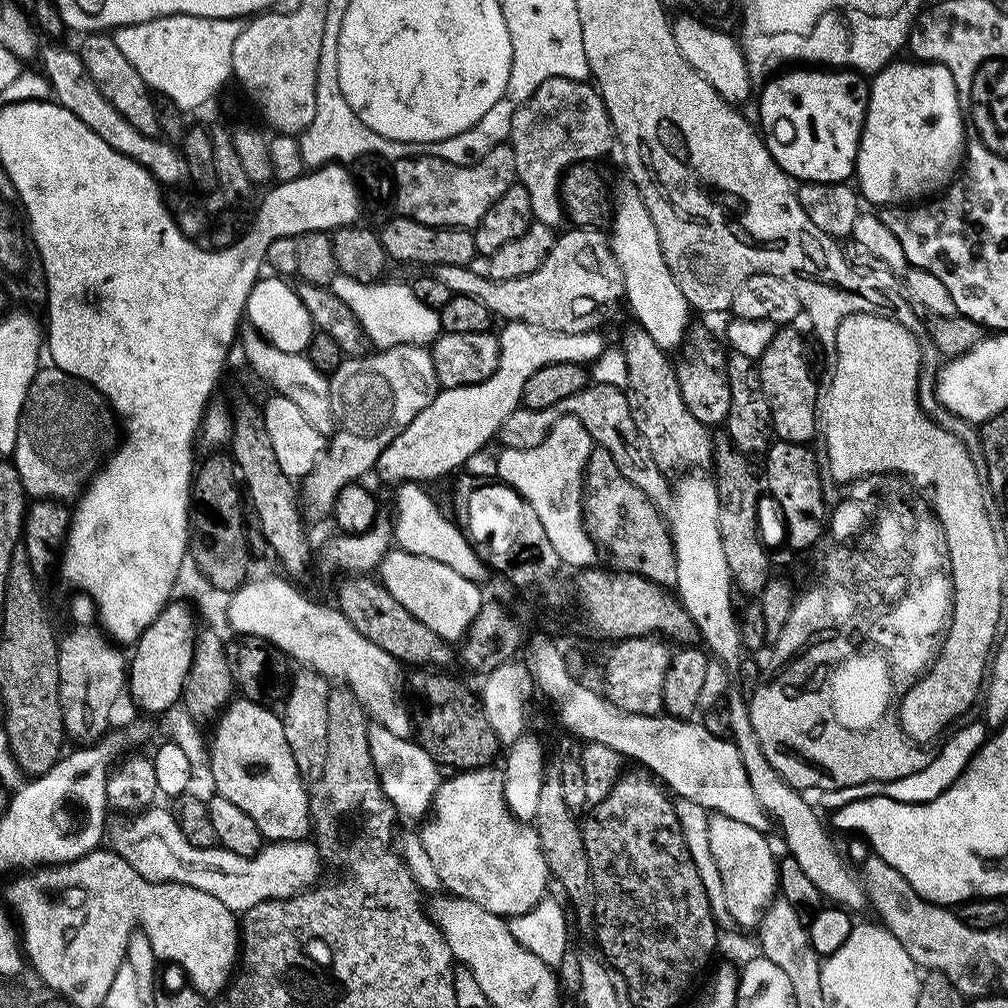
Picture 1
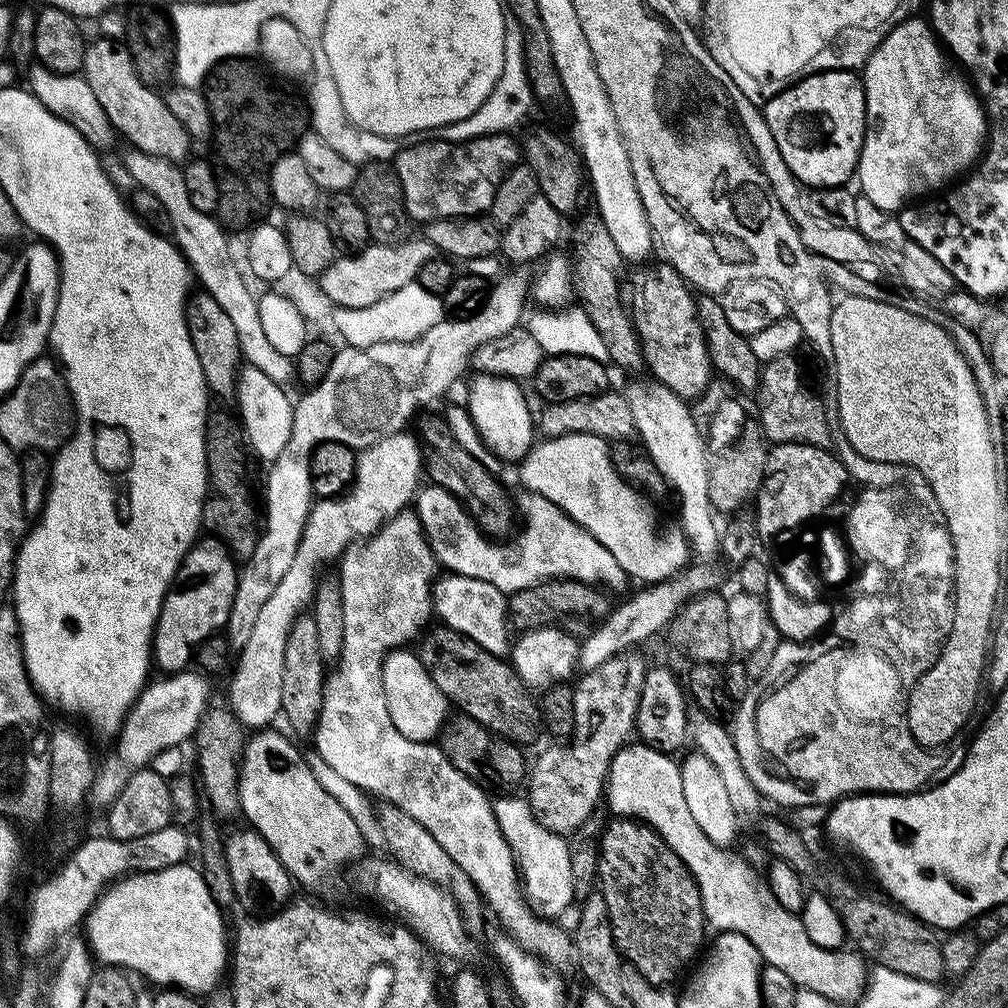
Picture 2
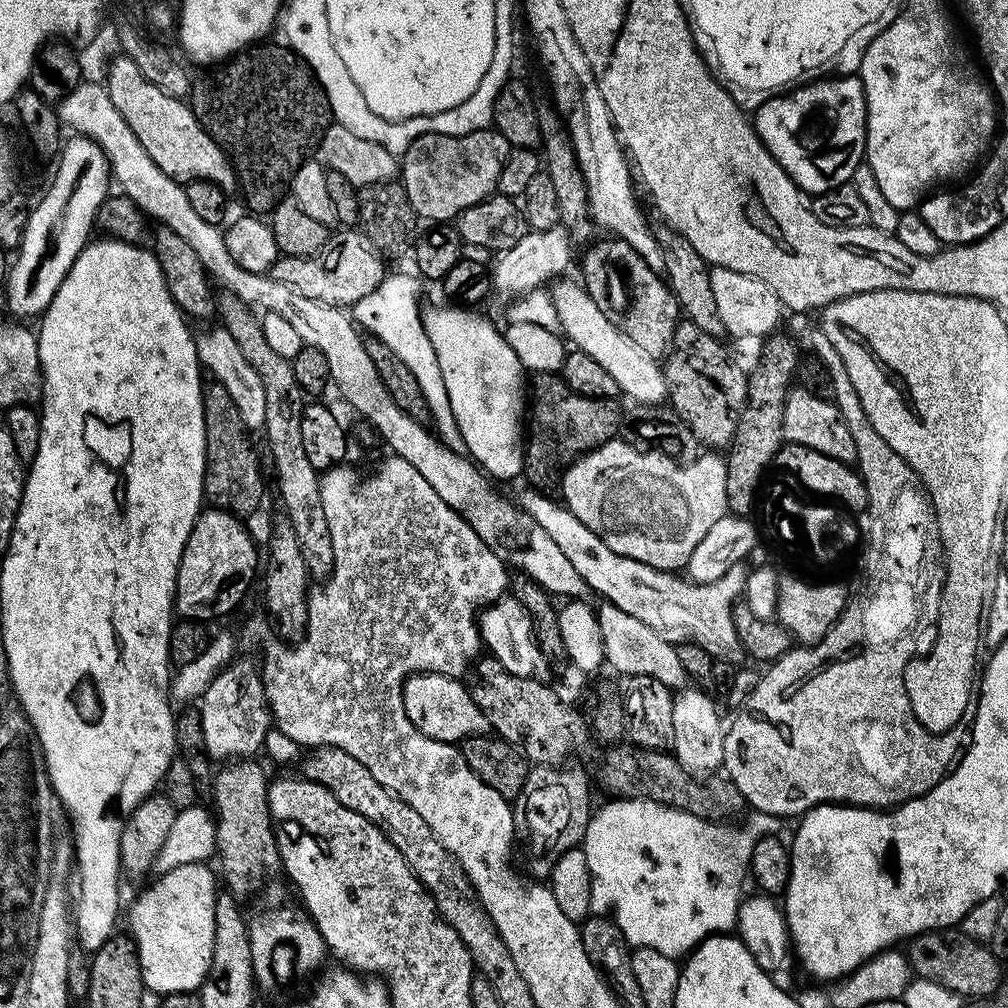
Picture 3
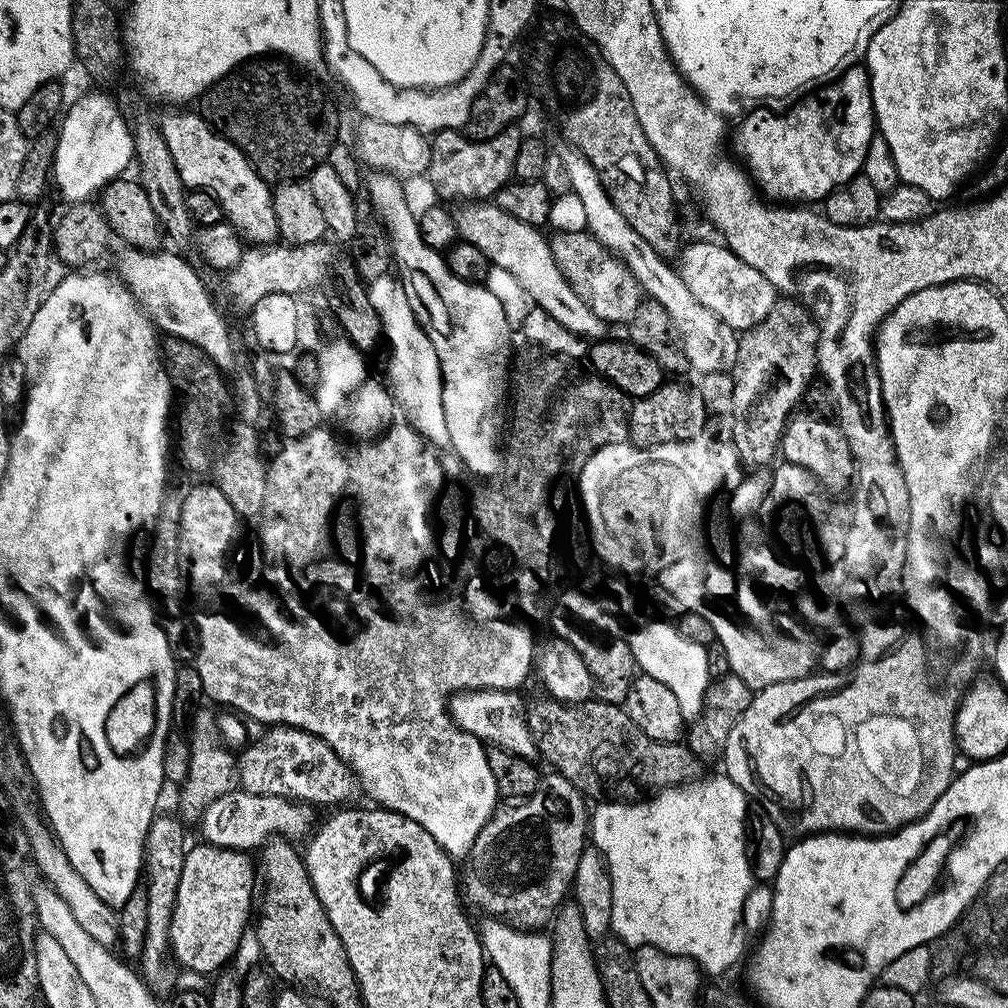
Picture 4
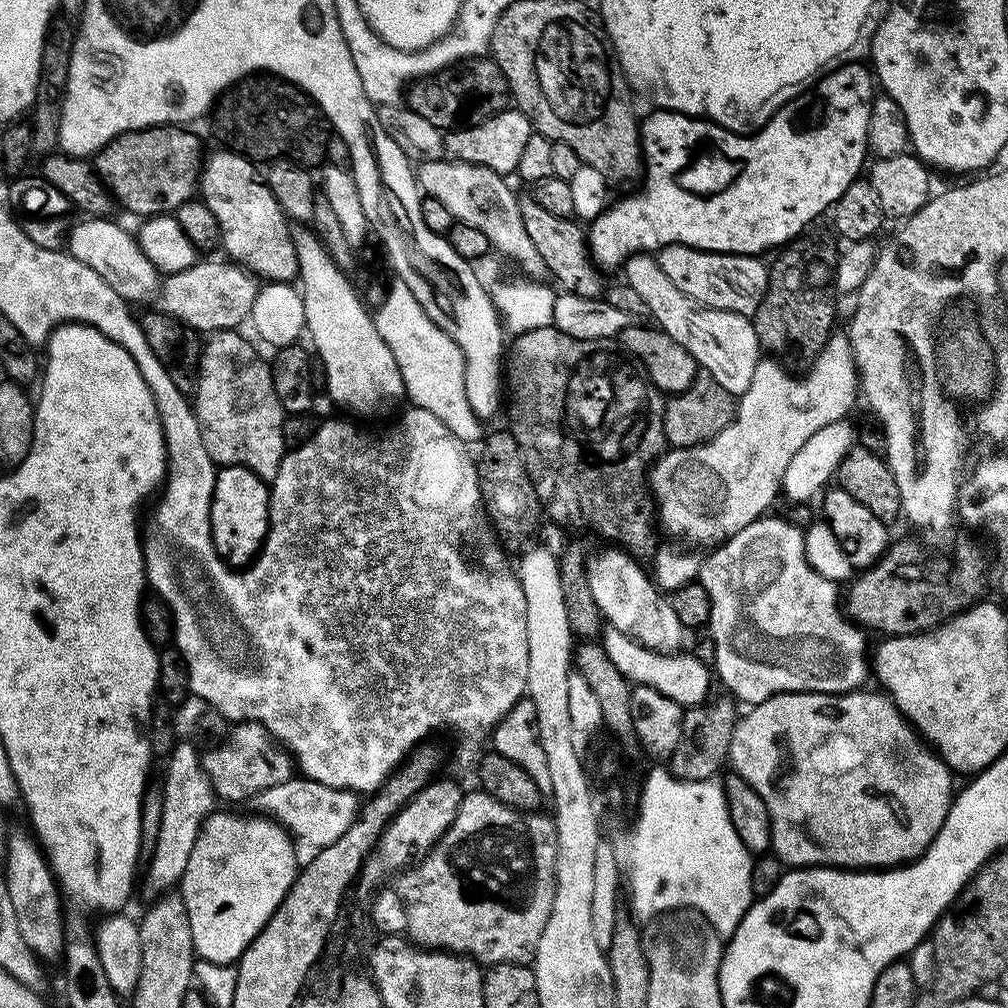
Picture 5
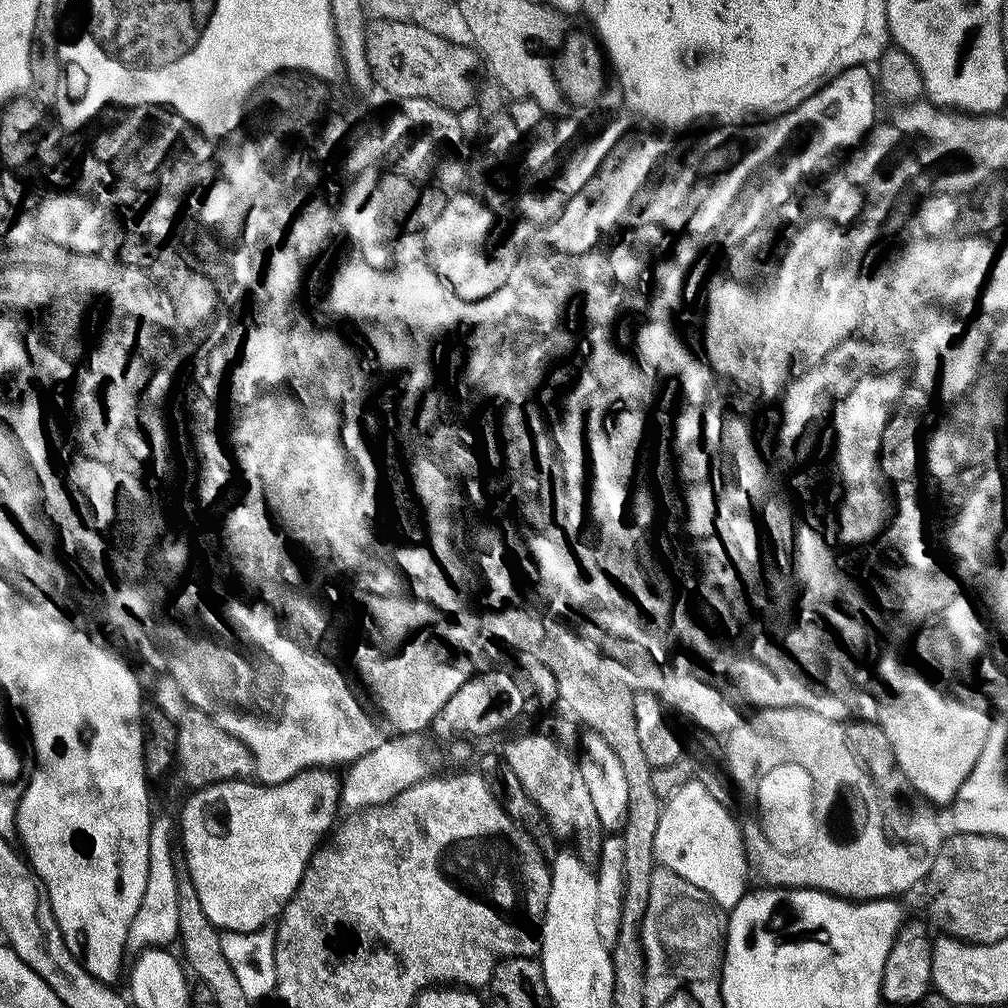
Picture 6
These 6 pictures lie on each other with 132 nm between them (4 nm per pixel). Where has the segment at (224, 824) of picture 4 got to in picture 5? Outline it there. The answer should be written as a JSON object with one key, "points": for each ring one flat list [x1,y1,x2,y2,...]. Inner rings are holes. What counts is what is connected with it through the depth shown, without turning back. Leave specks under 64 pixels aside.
{"points":[[293,778,262,790,252,797,250,804,256,807,253,809,257,813,284,825,301,845,309,844,312,850,319,850,330,846,330,842,338,842,356,821,358,796,347,788,331,788,317,780]]}

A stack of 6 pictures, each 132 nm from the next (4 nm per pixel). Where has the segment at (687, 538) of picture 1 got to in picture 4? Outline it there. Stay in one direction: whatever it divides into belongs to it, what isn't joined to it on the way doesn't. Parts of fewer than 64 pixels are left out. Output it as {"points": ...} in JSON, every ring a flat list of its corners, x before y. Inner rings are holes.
{"points":[[468,202,461,212,455,213,456,225,460,231,459,239,465,244,478,246,482,254,486,254,489,265,496,265,512,274,520,286,528,292,528,297,535,307,556,319,566,328,583,338,600,338,605,335,606,325,574,294,570,282,558,270,558,262,554,262,552,245,549,237,539,228,526,222,518,222,506,210,502,210,494,202]]}

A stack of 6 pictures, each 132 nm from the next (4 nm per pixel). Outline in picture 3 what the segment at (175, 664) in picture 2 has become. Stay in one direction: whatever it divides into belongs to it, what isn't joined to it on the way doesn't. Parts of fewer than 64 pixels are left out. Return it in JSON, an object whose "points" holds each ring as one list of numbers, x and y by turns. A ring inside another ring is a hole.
{"points":[[205,507,196,519,194,530,182,550,176,575,174,608,185,620,209,622,219,616,228,616,244,600,252,579,257,579,262,556,256,553,256,544,244,529,245,521,233,512]]}

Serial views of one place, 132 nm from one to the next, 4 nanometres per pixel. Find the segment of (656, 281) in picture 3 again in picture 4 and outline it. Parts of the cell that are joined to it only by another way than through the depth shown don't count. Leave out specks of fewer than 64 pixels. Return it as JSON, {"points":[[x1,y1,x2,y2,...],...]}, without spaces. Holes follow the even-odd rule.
{"points":[[587,230,578,232,556,232,551,237,554,262,558,262,558,270,570,282,574,294,586,302,591,312,603,320,605,325,627,325,634,318,642,299,640,283,634,278,629,268,615,256,607,246,598,242]]}

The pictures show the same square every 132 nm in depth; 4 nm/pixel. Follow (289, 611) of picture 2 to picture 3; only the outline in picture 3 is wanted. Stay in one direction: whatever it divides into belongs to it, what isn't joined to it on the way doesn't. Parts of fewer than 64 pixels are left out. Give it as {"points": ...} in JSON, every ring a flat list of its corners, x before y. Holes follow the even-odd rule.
{"points":[[233,659,221,669,198,701,201,714,205,750,213,761,231,762,252,758,264,747,264,739,273,723,264,693,264,677,252,660]]}

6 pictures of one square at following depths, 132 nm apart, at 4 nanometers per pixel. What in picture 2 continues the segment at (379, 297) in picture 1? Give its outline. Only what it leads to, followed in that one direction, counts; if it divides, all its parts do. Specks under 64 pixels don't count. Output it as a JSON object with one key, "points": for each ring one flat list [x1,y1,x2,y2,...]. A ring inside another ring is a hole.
{"points":[[418,282,402,286,402,290,394,290,386,298,361,308,339,308,334,314,335,325,347,345,368,347,374,343,394,342,395,340,416,340,426,334,430,326,438,326,445,319,444,301,441,297,430,294]]}

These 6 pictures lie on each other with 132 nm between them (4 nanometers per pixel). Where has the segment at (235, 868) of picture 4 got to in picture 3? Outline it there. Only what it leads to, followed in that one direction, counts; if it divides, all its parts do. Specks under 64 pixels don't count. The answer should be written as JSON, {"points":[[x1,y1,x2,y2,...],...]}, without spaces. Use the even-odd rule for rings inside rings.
{"points":[[207,863,191,864,161,872,129,908,127,905,127,931,136,944,144,987,149,993,196,992,210,970,218,876,208,867]]}

